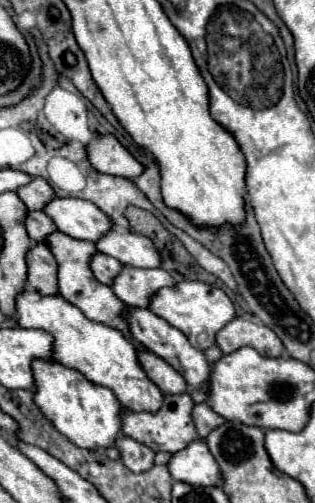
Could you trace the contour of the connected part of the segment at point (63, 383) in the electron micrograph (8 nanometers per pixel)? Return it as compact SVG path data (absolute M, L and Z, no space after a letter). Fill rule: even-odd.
M34 361L34 381L36 381L36 395L34 401L40 411L54 423L54 427L68 437L74 445L84 449L108 449L114 447L116 439L122 435L122 403L108 387L98 387L90 383L82 373L64 367L60 363L46 363Z

